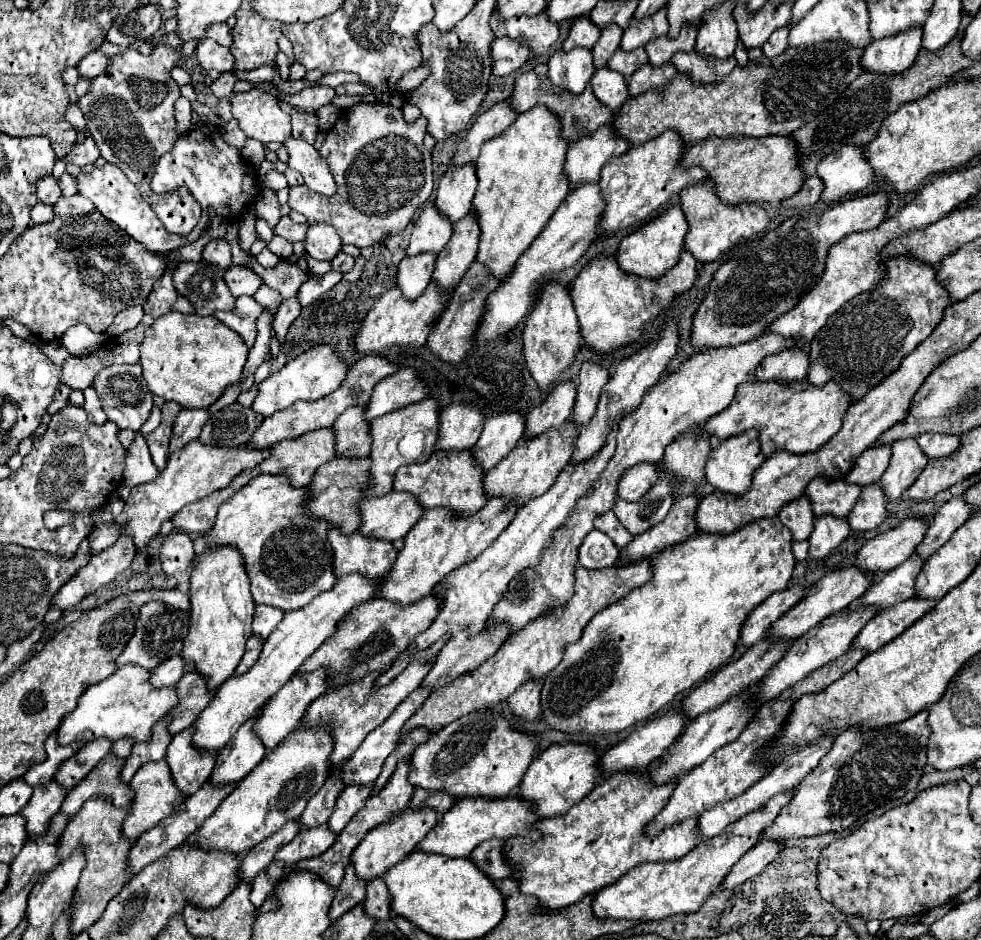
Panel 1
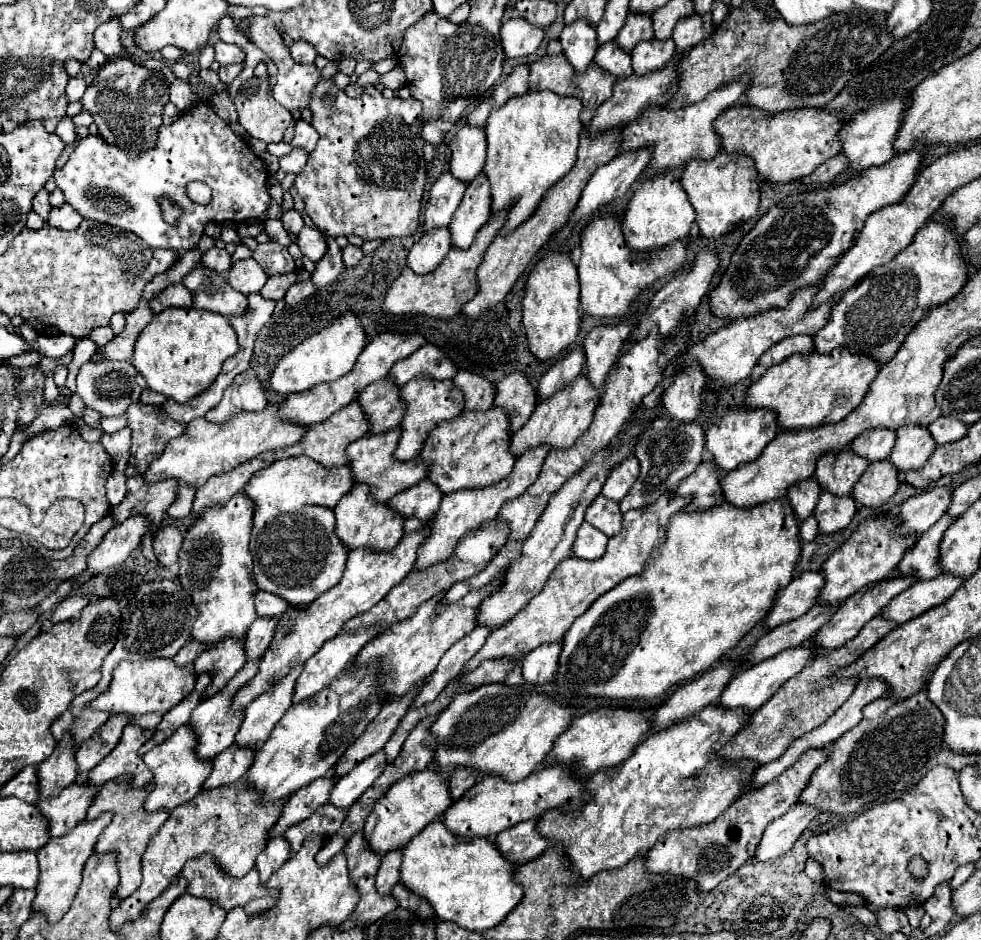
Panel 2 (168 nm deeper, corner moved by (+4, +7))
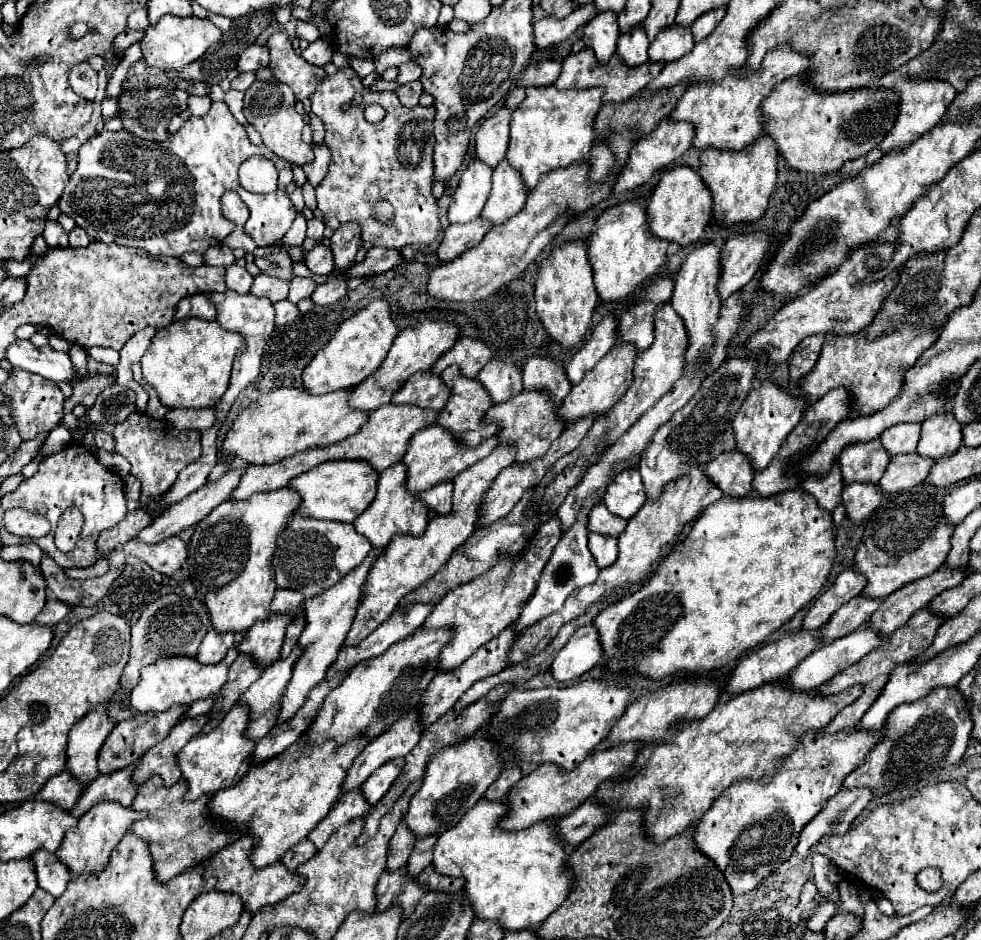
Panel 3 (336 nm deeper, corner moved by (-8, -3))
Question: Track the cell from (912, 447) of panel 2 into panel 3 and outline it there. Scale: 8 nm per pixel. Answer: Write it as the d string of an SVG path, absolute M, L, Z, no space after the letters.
M938 413L922 423L922 437L918 443L918 455L940 459L944 455L956 453L962 445L962 425L956 421L954 413Z

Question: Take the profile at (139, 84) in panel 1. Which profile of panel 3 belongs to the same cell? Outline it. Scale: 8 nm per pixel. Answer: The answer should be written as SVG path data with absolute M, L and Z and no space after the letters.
M150 87L142 91L126 91L118 103L120 103L120 117L124 119L124 129L132 131L138 137L152 139L152 141L164 141L168 137L168 123L176 113L182 113L186 109L188 93L178 87Z

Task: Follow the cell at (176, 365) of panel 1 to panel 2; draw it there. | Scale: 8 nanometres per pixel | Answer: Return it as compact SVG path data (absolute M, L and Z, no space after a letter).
M164 309L142 329L134 345L132 363L156 393L174 399L176 403L190 401L204 393L222 371L226 359L238 353L236 333L224 315L198 309Z

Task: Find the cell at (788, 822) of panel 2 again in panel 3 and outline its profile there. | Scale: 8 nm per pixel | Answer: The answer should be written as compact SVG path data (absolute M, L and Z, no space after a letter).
M852 787L842 789L836 793L826 805L809 823L804 827L800 835L800 843L796 845L796 853L808 855L808 849L816 845L826 835L844 835L850 831L852 821L862 813L862 809L872 799L872 789L868 787Z

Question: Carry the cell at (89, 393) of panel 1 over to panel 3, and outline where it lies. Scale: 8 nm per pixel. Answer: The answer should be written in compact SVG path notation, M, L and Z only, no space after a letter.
M98 429L98 431L94 433L94 441L96 441L96 447L98 447L98 449L106 449L106 451L114 452L115 441L110 433Z

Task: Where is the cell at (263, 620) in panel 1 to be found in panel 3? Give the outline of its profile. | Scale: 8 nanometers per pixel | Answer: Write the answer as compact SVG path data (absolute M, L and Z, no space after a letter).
M278 589L274 599L272 599L272 611L274 613L288 613L288 611L298 611L304 601L304 595L294 589Z

